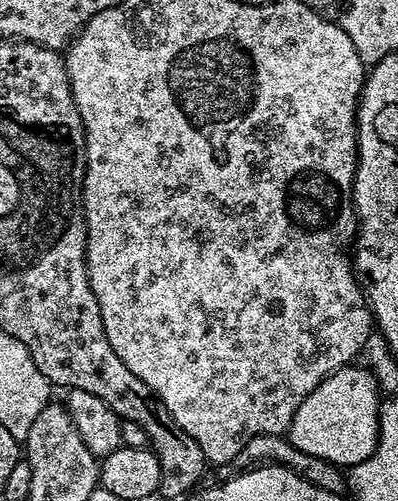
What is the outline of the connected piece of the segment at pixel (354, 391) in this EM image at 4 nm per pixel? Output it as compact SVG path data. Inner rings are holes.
M368 366L341 367L333 375L328 375L299 405L289 423L287 438L303 453L314 455L341 469L352 469L371 453L379 437L382 392L376 374Z

